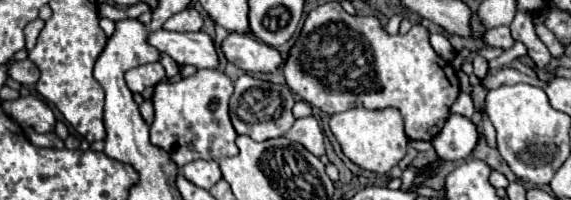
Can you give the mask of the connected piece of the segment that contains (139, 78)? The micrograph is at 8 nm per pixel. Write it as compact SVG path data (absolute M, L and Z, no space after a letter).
M161 63L141 65L141 67L135 67L135 69L127 71L127 75L125 75L127 87L133 93L143 93L147 87L153 87L153 85L161 83L161 79L165 79L165 69L161 67Z

